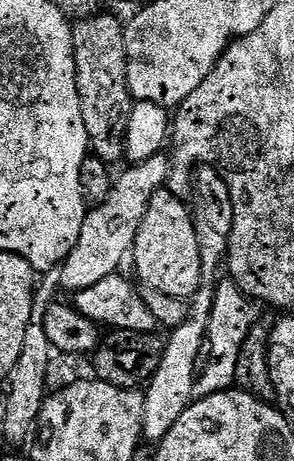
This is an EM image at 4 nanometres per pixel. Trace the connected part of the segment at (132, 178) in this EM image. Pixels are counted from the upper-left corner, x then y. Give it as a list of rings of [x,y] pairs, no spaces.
[[[167,156],[151,157],[133,164],[124,174],[117,176],[112,183],[110,195],[100,205],[89,208],[82,223],[82,235],[70,251],[70,255],[59,266],[60,284],[69,294],[75,295],[86,287],[94,287],[106,275],[114,275],[119,265],[129,260],[138,235],[138,227],[150,207],[150,199],[161,192],[168,183],[170,161]]]

